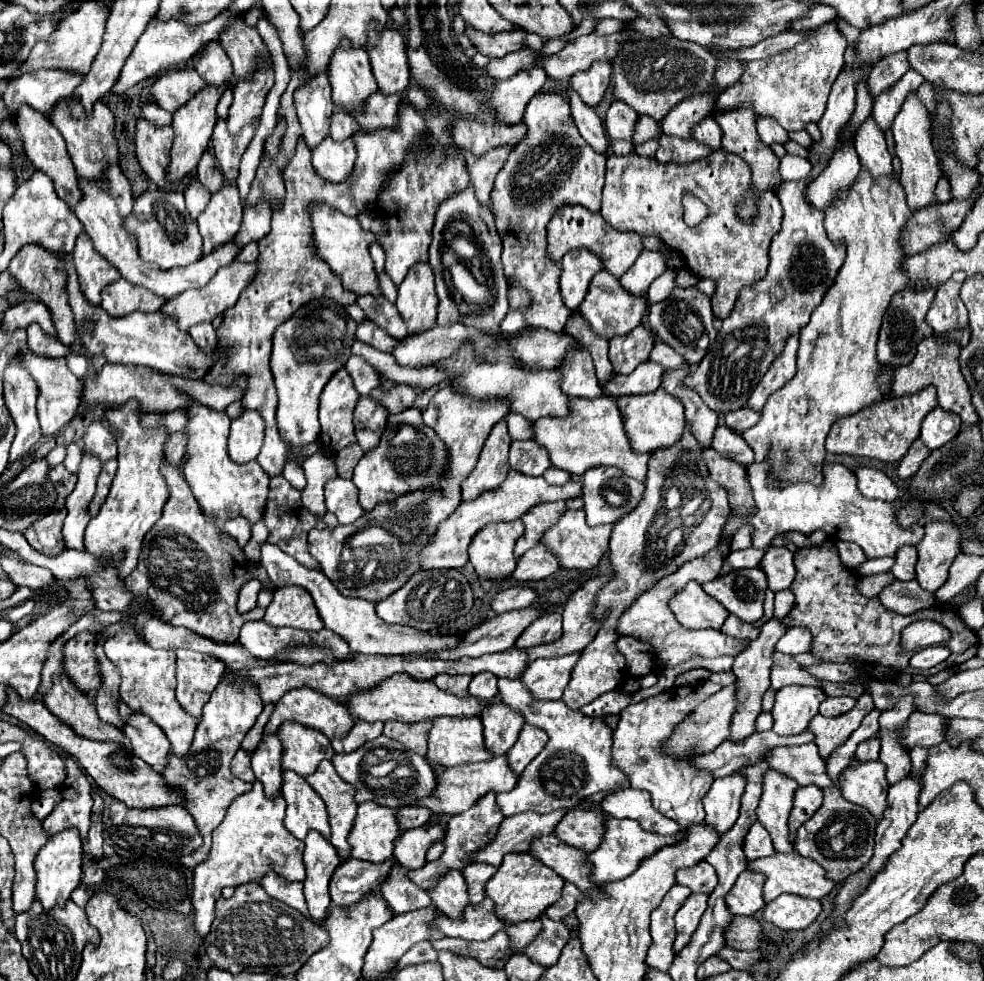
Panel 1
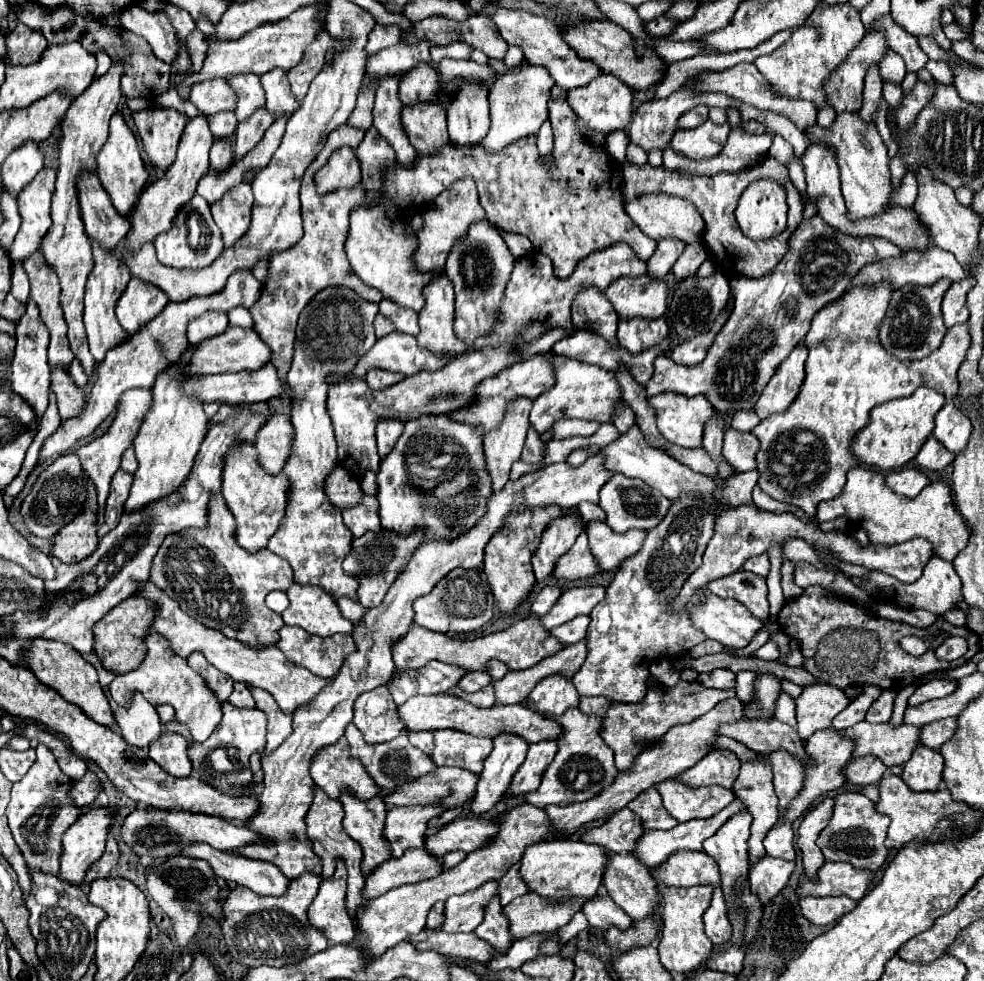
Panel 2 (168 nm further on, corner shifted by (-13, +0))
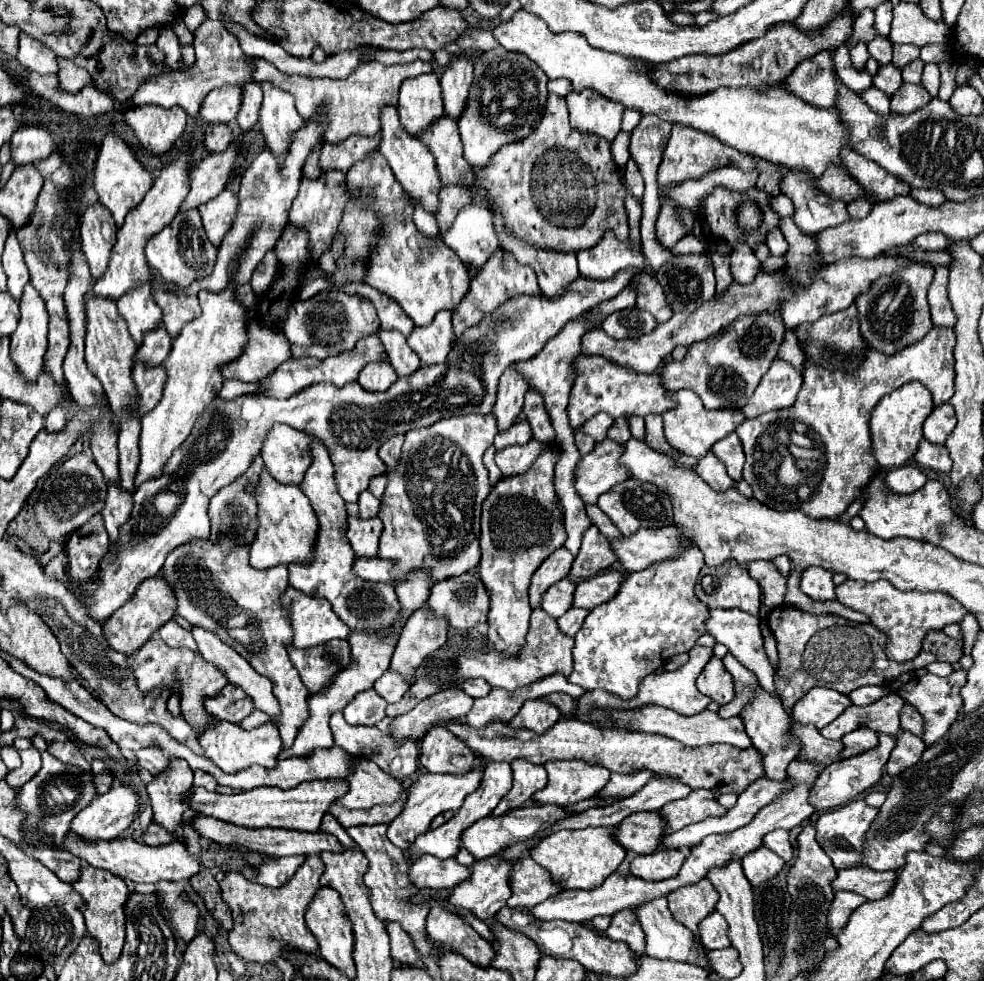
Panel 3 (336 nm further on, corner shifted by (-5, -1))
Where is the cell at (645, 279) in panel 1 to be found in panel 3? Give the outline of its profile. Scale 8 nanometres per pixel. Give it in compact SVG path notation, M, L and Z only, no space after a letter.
M663 203L661 213L657 217L657 239L663 247L673 247L687 233L679 227L679 219L675 219L675 211L671 211L671 203Z

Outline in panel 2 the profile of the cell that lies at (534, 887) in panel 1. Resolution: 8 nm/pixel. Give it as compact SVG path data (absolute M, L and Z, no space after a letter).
M547 840L529 846L521 858L521 878L529 892L543 898L593 898L601 886L607 852L579 840Z

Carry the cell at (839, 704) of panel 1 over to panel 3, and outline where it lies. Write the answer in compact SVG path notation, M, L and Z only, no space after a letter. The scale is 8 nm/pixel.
M887 695L887 703L871 703L865 707L851 705L845 709L843 715L839 715L833 723L823 727L819 733L827 739L841 739L845 733L851 733L859 727L869 727L875 732L897 735L901 731L899 727L899 711L903 707L903 699L899 695Z

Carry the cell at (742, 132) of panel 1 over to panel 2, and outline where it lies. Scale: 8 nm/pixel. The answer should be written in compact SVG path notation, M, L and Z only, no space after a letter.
M757 180L747 186L735 210L743 234L753 240L763 240L783 232L787 224L785 196L783 184L775 180Z

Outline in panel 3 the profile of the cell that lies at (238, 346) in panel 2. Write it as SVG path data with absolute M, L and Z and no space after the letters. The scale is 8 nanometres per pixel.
M253 319L249 323L249 343L243 355L223 367L223 377L259 381L287 359L291 359L291 347L283 331L279 327L267 327L261 319Z

